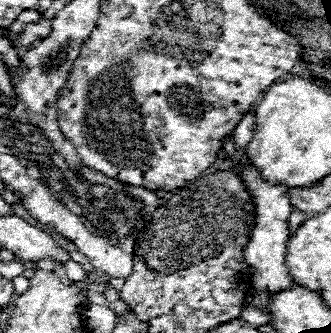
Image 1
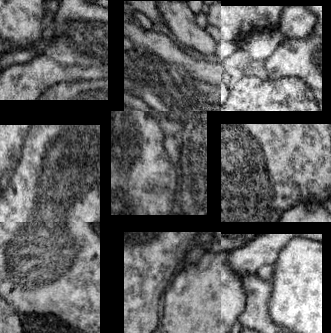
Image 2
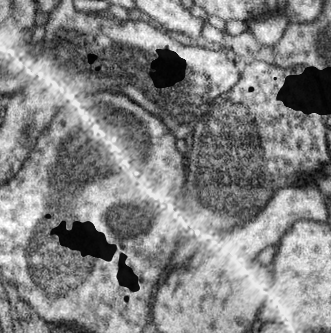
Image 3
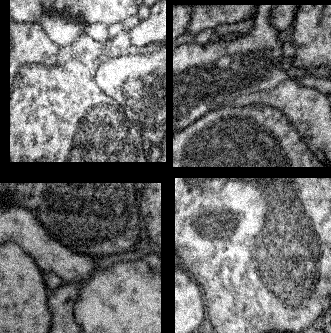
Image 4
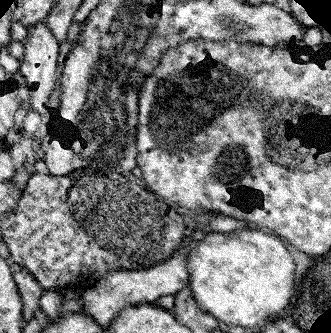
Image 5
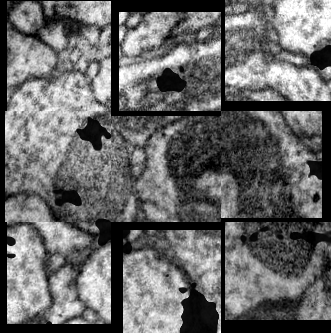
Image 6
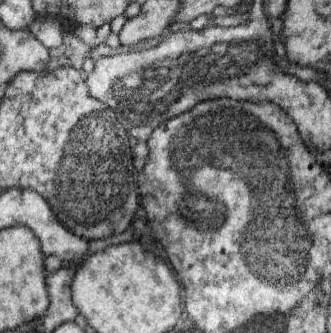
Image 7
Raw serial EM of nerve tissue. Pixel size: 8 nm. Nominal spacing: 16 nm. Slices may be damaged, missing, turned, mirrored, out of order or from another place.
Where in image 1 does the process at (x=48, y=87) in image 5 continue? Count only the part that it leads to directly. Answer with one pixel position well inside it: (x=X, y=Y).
(x=27, y=243)

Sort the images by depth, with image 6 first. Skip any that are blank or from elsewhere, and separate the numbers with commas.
6, 7, 2, 4, 3, 5, 1

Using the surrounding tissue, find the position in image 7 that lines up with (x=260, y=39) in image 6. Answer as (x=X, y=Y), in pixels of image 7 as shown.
(x=264, y=52)

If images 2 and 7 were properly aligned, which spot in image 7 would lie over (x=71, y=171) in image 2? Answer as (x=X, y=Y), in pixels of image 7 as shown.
(x=248, y=153)

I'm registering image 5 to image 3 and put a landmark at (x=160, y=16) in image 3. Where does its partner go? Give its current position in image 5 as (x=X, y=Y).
(x=50, y=70)

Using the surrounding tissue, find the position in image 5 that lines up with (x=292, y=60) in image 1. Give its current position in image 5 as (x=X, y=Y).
(x=311, y=251)

